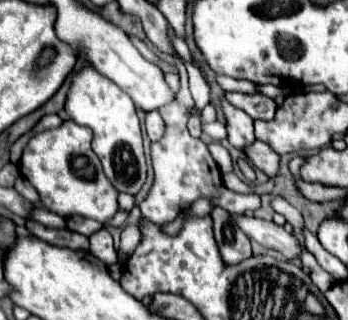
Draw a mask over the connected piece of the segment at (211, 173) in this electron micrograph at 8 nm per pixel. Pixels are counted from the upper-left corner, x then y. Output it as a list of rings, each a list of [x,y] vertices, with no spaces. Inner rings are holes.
[[[174,58],[174,60],[178,64],[176,68],[178,68],[178,74],[180,74],[180,84],[182,86],[180,86],[180,92],[176,94],[176,100],[158,110],[164,124],[166,124],[166,130],[164,130],[164,136],[158,142],[152,142],[152,146],[150,146],[152,168],[154,168],[154,184],[152,184],[148,196],[138,204],[142,214],[146,218],[150,218],[154,224],[162,226],[162,224],[172,222],[178,216],[180,204],[192,204],[200,196],[212,198],[214,206],[222,206],[230,214],[232,212],[246,212],[246,210],[254,212],[254,210],[258,210],[262,206],[260,196],[256,196],[256,194],[236,194],[236,192],[228,190],[222,184],[218,164],[210,156],[206,144],[188,134],[188,128],[186,128],[188,108],[194,106],[194,100],[192,100],[190,90],[188,90],[188,74],[186,74],[186,68],[184,68],[182,60],[180,58]],[[210,164],[216,166],[216,168],[210,168]]]

